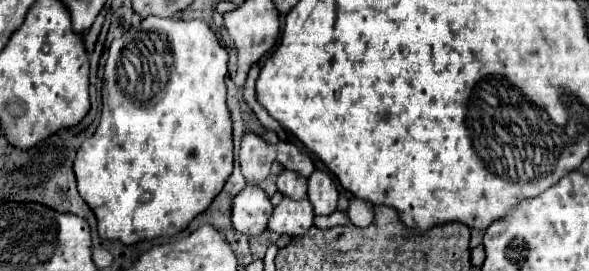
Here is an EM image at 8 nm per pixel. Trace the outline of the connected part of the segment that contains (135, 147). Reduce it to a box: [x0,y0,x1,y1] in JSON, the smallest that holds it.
[74,17,234,245]

